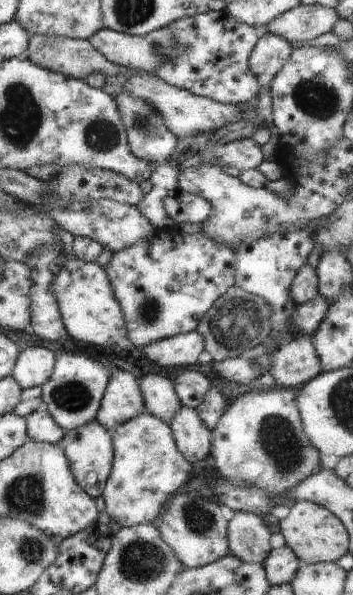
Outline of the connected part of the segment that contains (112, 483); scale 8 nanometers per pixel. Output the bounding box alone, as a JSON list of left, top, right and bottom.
[101,411,193,528]

